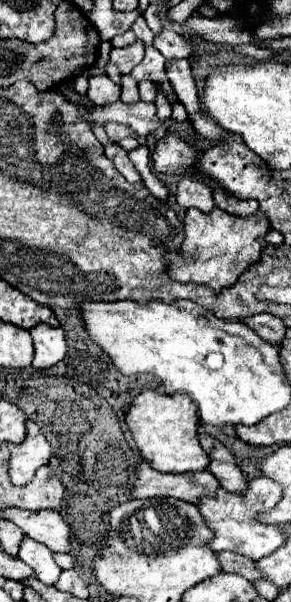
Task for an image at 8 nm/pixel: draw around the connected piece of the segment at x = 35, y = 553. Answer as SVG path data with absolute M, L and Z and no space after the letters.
M25 537L23 543L21 543L21 549L19 549L19 555L17 557L35 571L35 577L41 583L55 585L55 581L59 579L61 567L55 563L53 551L47 549L45 545L41 545L41 543Z

